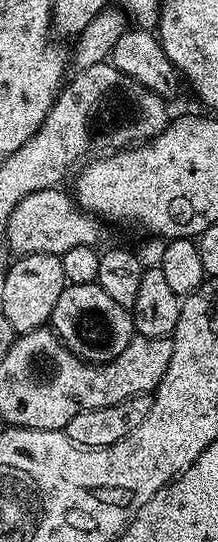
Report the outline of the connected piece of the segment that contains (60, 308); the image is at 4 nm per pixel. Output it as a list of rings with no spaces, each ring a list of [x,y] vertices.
[[[66,283],[59,302],[55,302],[51,327],[62,342],[88,364],[106,364],[119,358],[135,335],[132,311],[119,306],[98,284]]]

